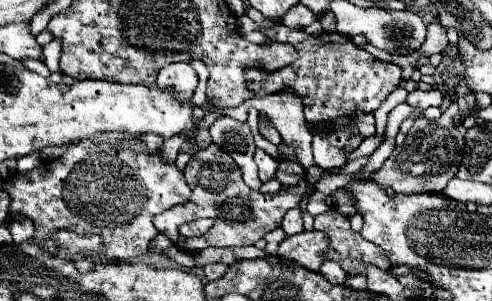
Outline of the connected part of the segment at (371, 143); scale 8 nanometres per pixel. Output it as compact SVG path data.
M375 134L375 136L365 138L365 140L361 142L361 146L359 146L355 152L351 152L351 154L349 154L349 160L347 160L347 162L357 160L357 158L363 158L363 156L371 156L383 140L385 140L385 136L377 136L377 134Z

